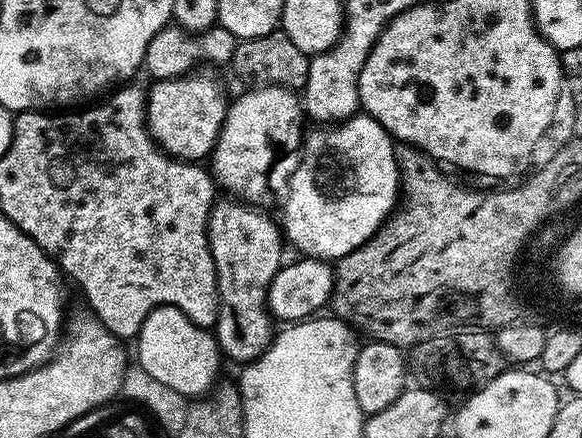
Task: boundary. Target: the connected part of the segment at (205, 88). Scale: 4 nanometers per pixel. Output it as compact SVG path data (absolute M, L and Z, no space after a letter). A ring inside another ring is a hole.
M194 70L170 80L152 81L145 98L145 124L161 151L174 160L201 162L212 153L225 121L230 101L225 100L225 88L209 72Z

